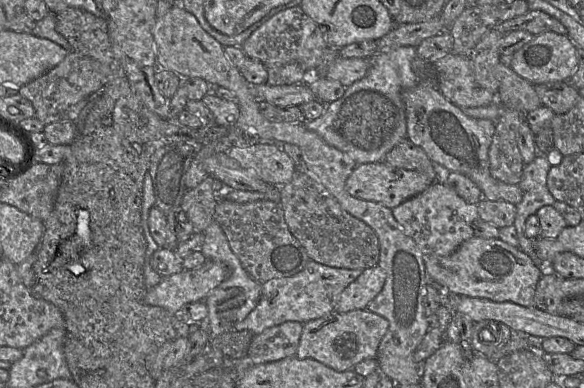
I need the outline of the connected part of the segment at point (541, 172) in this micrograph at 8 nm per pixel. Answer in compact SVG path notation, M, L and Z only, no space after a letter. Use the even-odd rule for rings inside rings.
M538 154L537 157L523 168L523 173L518 186L523 192L523 198L516 206L516 218L513 226L517 230L519 248L526 253L533 262L545 270L544 262L539 257L533 240L525 235L525 222L531 215L543 206L553 206L555 198L547 187L547 175L552 164L546 155Z

